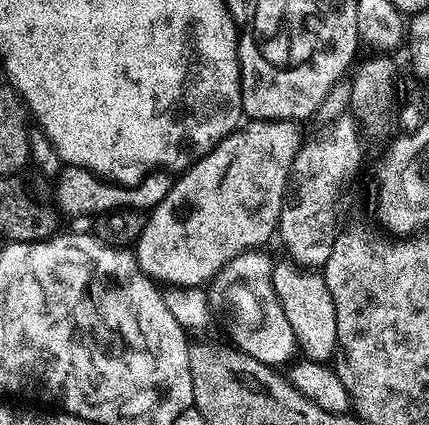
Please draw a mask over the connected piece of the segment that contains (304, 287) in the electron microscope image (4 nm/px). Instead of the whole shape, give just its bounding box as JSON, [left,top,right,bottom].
[272,262,337,363]

